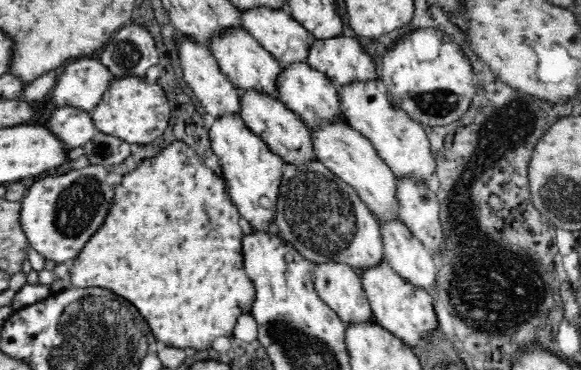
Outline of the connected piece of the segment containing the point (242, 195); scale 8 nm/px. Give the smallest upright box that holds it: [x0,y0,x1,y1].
[208,111,285,227]

